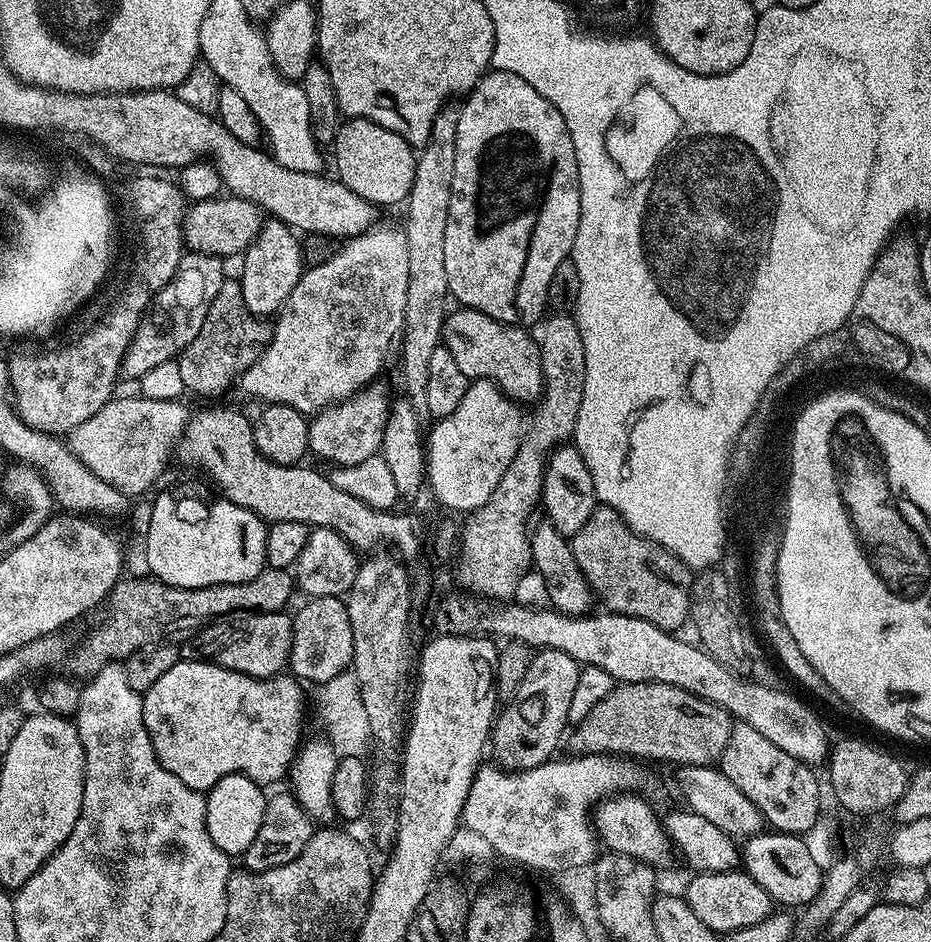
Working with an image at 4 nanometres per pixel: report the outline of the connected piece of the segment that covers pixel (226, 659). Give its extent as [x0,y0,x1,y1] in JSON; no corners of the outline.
[179,611,292,678]

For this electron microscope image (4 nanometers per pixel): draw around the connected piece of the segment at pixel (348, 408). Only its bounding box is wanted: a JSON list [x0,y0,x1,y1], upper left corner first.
[308,382,390,466]

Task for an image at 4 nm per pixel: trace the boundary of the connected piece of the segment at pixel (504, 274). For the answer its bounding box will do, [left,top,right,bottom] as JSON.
[444,70,580,326]

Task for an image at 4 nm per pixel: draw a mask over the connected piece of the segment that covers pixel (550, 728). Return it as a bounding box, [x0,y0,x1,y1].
[490,648,581,772]

